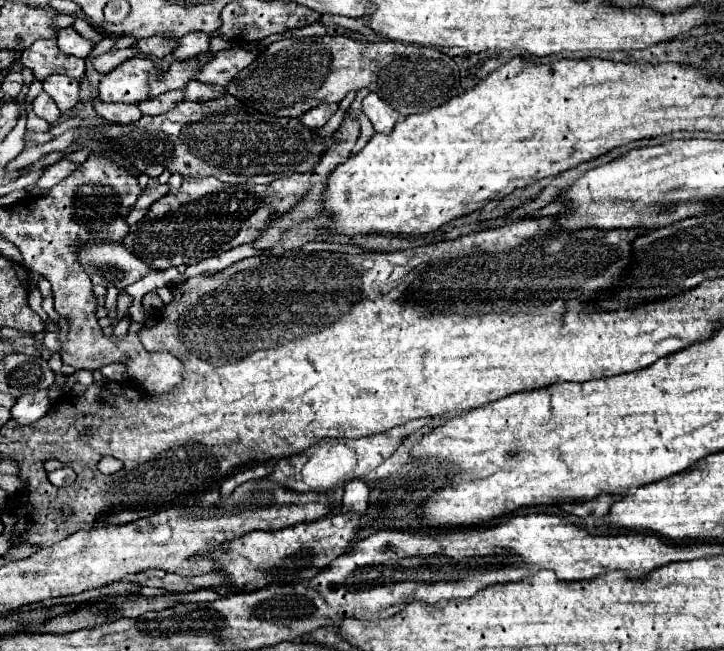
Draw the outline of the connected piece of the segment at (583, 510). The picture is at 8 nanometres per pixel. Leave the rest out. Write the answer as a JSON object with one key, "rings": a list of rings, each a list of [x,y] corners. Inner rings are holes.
{"rings":[[[600,495],[588,503],[576,503],[576,505],[562,505],[562,509],[566,513],[572,513],[572,515],[578,515],[578,517],[586,517],[586,515],[594,515],[594,517],[604,517],[612,505],[612,501],[616,501],[620,497],[616,495]]]}

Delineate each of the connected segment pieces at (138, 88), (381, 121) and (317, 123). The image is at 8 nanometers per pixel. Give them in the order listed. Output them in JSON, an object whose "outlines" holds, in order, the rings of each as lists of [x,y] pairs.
{"outlines":[[[[130,59],[128,63],[120,63],[116,71],[110,71],[108,75],[102,77],[98,89],[100,89],[100,99],[106,103],[140,103],[150,99],[150,77],[162,77],[166,69],[158,67],[156,59]]],[[[370,92],[362,101],[362,111],[369,118],[372,126],[378,133],[390,133],[400,119],[392,107],[388,107],[378,95]]],[[[324,103],[324,105],[318,105],[318,107],[312,107],[310,111],[306,111],[300,121],[308,127],[322,127],[338,109],[338,103]]]]}

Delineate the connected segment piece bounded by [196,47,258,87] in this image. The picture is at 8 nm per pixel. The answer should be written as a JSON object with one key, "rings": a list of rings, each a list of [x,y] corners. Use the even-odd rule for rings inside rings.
{"rings":[[[228,47],[224,51],[212,53],[212,57],[214,59],[196,75],[196,79],[226,87],[244,67],[248,67],[248,63],[252,63],[252,59],[258,57],[258,53],[246,51],[242,47]]]}

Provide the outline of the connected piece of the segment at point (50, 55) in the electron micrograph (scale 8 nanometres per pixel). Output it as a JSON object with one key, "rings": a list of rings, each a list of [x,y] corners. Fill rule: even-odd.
{"rings":[[[40,39],[32,43],[32,47],[22,51],[20,61],[24,67],[34,71],[38,81],[44,81],[48,75],[54,75],[54,73],[76,77],[76,79],[84,75],[84,59],[64,55],[58,49],[56,39]]]}

